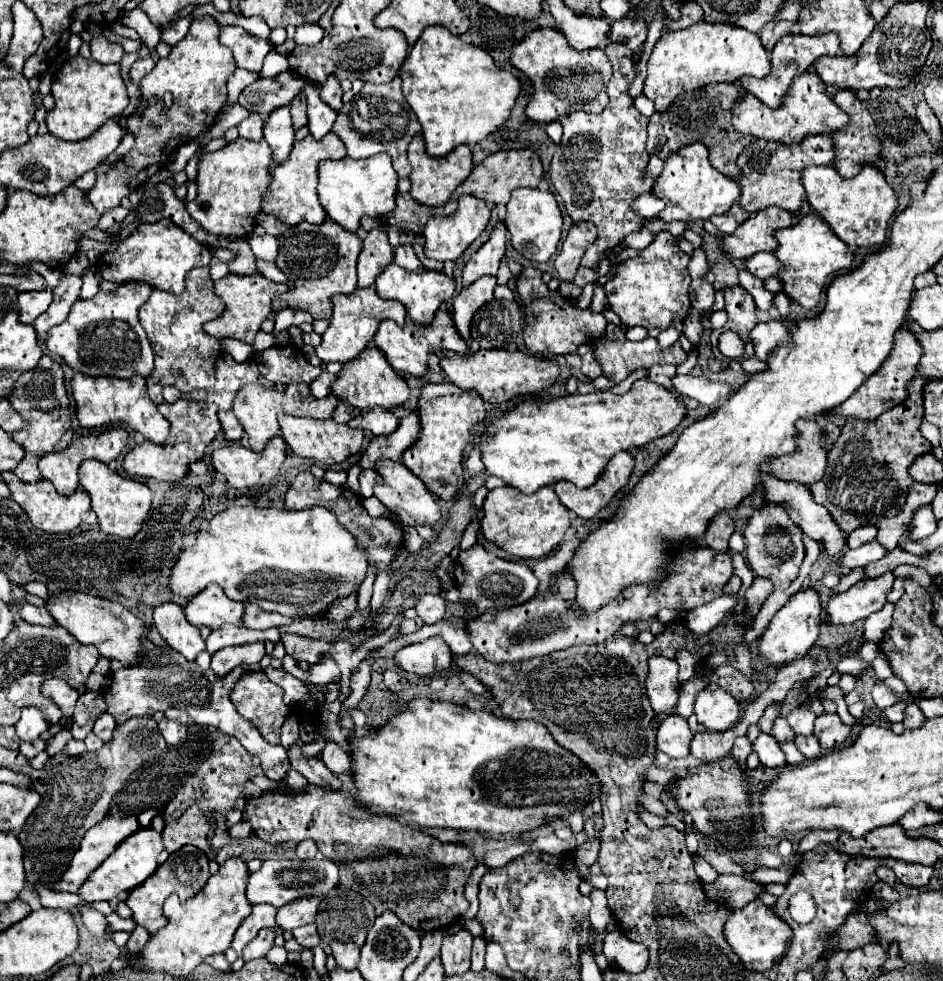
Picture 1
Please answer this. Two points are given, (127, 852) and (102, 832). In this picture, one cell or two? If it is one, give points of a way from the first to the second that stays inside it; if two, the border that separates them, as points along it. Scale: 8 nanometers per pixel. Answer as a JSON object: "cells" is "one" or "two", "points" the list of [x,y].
{"cells":"two","points":[[91,874],[102,865],[106,858],[110,857],[110,854],[116,852],[118,846],[124,840],[132,837],[132,834],[138,832],[141,828]]}

